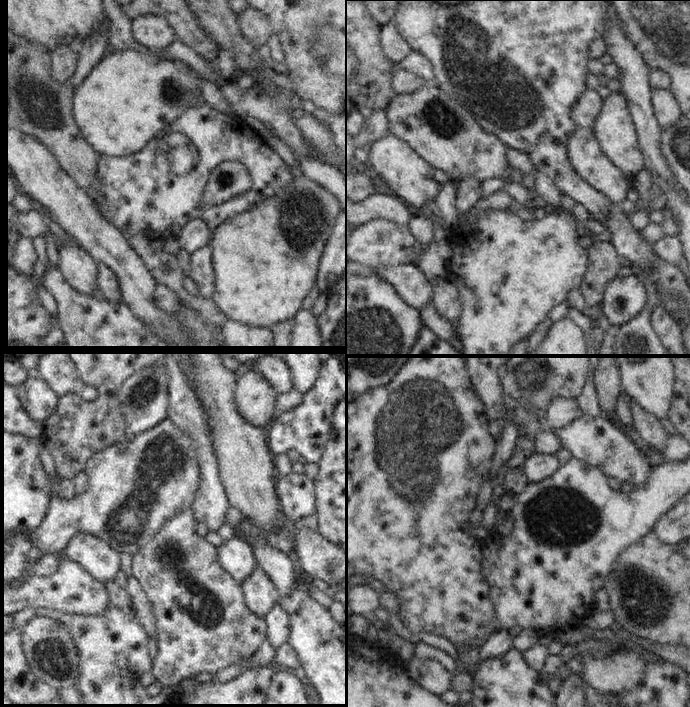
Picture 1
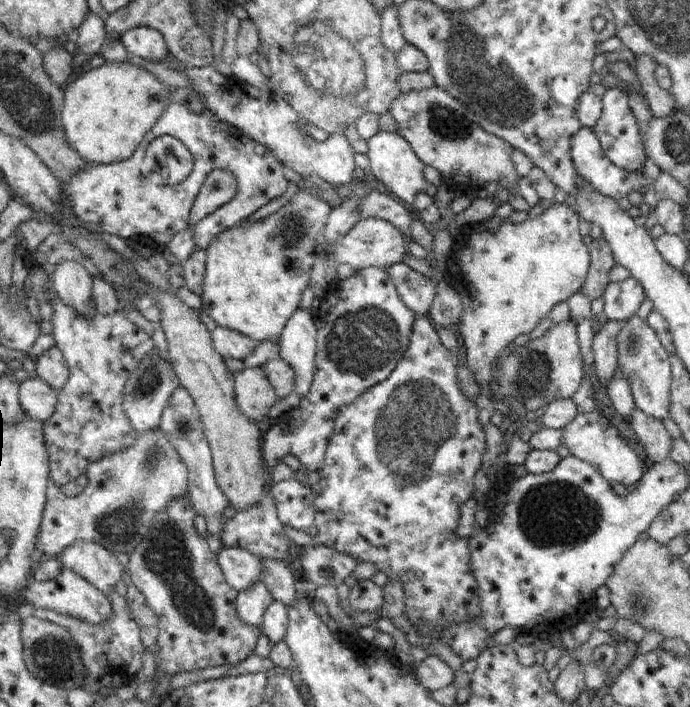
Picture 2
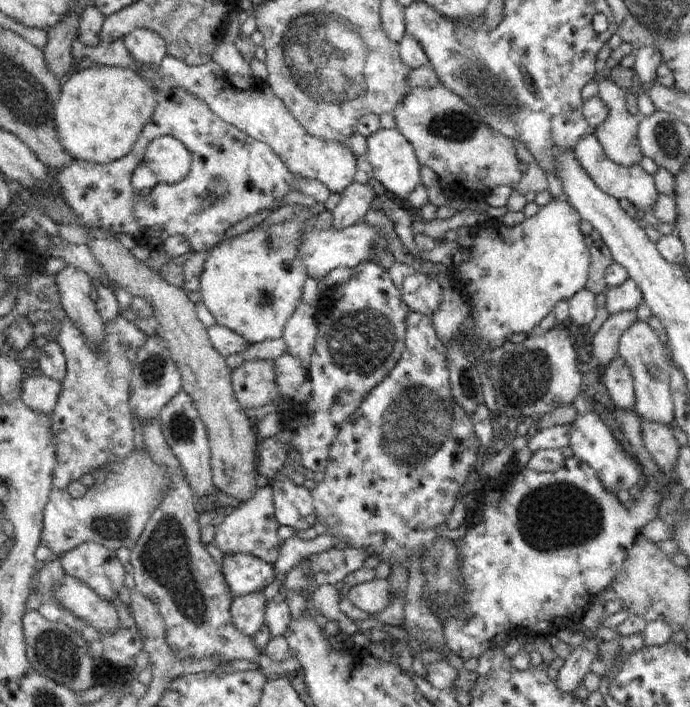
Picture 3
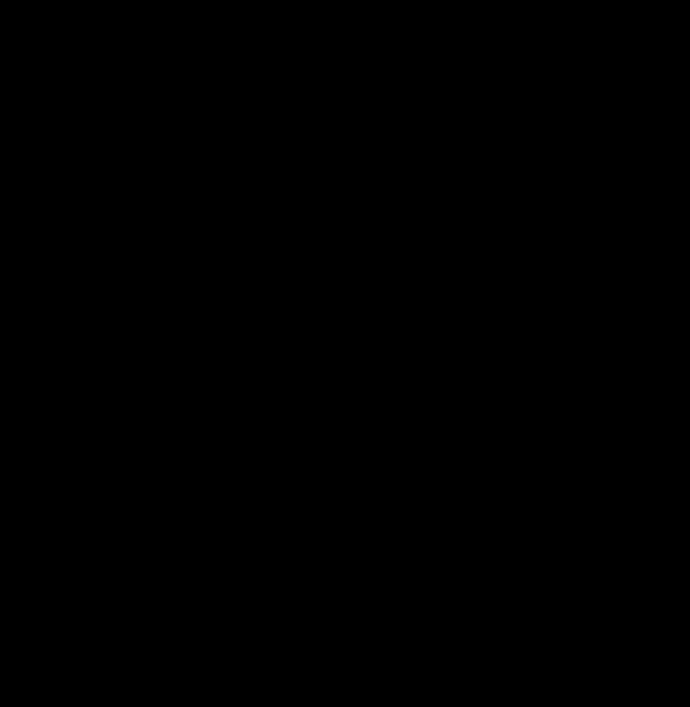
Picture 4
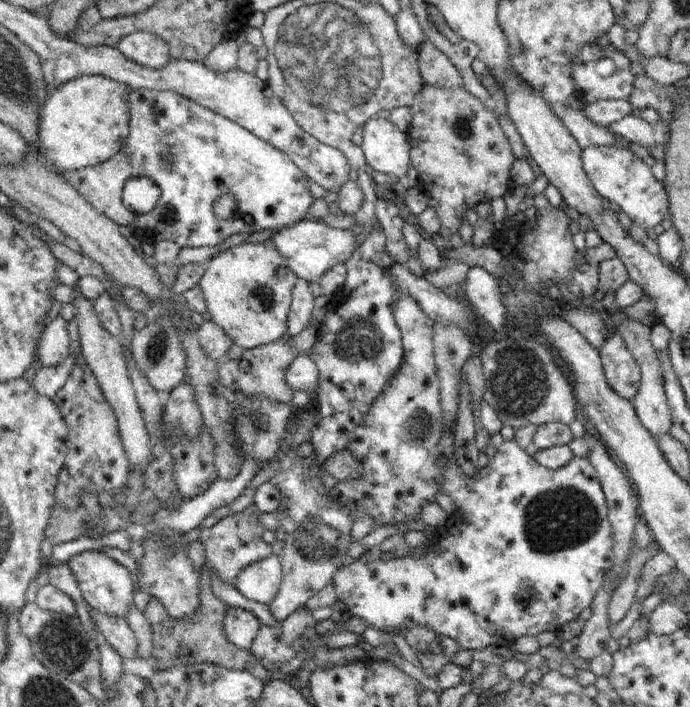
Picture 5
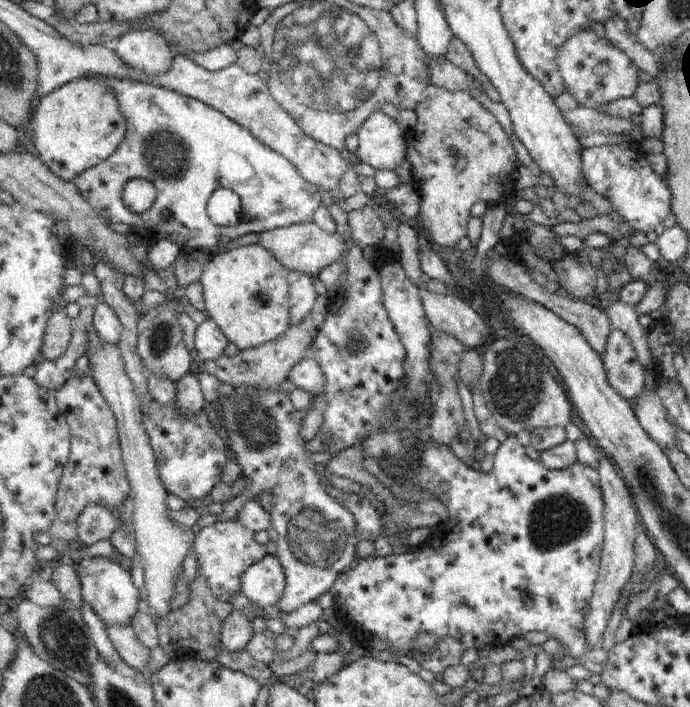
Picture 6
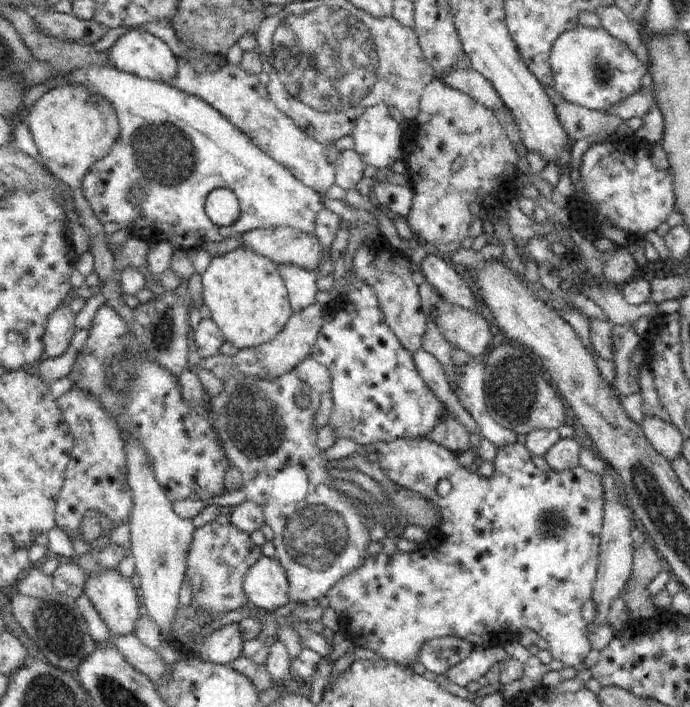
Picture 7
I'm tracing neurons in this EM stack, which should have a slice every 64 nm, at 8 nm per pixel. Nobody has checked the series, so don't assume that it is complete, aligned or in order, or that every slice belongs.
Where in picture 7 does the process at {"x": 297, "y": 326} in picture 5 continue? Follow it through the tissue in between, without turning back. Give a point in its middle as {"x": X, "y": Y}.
{"x": 302, "y": 284}

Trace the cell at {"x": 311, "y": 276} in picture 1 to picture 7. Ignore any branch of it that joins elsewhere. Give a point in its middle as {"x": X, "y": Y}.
{"x": 248, "y": 299}

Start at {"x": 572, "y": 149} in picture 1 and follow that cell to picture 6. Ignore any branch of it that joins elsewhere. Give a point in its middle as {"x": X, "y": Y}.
{"x": 622, "y": 176}

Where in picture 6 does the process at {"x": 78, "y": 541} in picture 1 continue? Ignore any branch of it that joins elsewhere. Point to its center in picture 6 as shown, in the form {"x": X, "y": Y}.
{"x": 111, "y": 592}

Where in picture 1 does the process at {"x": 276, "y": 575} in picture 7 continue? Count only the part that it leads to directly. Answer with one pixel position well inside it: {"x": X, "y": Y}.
{"x": 238, "y": 558}

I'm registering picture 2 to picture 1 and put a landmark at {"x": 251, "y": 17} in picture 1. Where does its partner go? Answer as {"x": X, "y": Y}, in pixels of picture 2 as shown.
{"x": 243, "y": 25}

